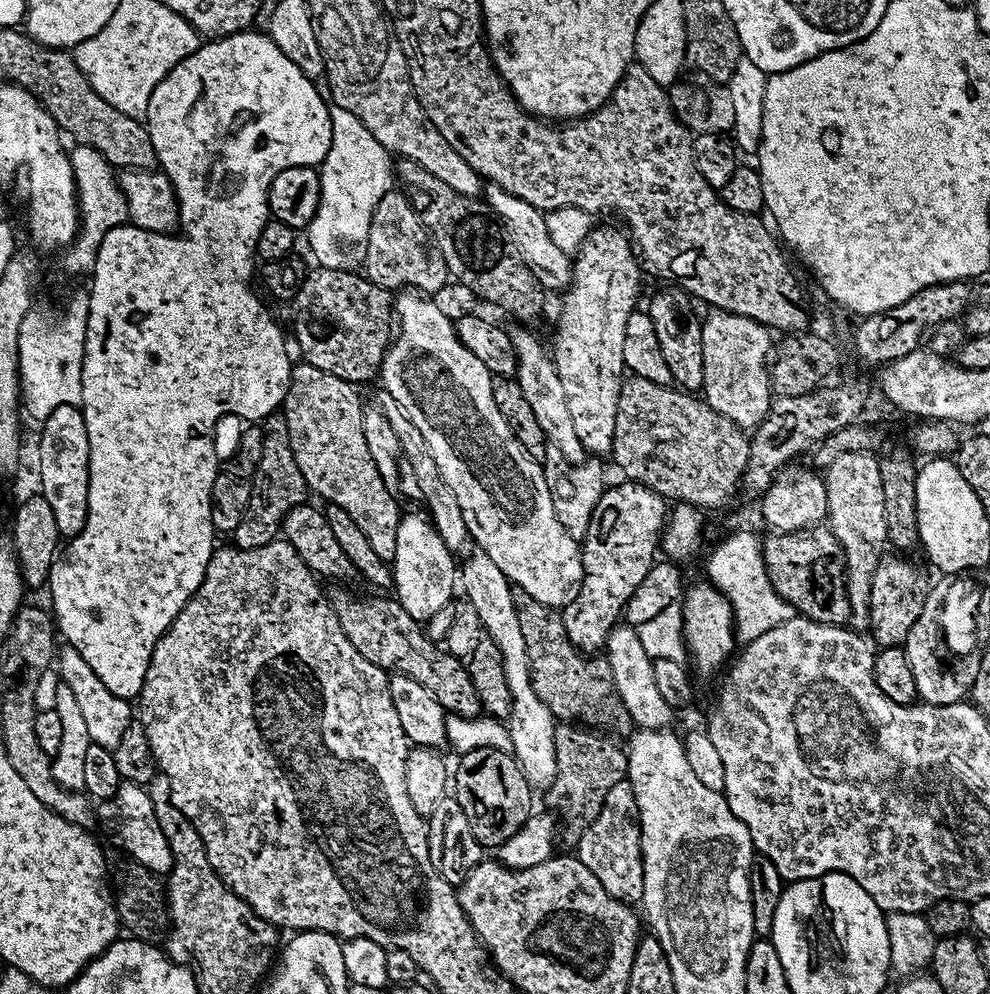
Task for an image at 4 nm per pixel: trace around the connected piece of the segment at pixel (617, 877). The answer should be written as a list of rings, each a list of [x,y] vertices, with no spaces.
[[[627,778],[618,782],[618,786],[613,786],[610,794],[606,794],[606,802],[602,806],[598,818],[594,818],[594,822],[589,824],[588,829],[582,834],[578,845],[578,859],[586,865],[590,874],[594,874],[594,878],[598,878],[598,882],[602,882],[606,894],[625,902],[643,901],[644,859],[640,849],[640,815],[634,798],[634,790]]]

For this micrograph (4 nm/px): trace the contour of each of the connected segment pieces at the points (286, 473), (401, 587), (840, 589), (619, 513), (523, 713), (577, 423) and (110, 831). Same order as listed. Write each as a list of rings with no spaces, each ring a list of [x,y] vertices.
[[[283,415],[267,417],[262,427],[262,462],[258,462],[258,470],[250,481],[250,502],[246,506],[246,514],[242,514],[242,522],[238,522],[238,526],[230,533],[231,543],[242,550],[254,550],[277,539],[284,527],[286,514],[290,514],[294,506],[305,503],[310,496],[306,478],[302,478],[302,470],[298,470],[298,462],[290,450],[290,438]]]
[[[401,515],[396,556],[390,561],[390,567],[395,599],[410,618],[427,622],[453,599],[452,587],[458,584],[458,564],[452,560],[455,560],[453,552],[444,545],[427,515]]]
[[[813,526],[804,528],[801,532],[768,534],[768,537],[763,537],[762,551],[764,553],[764,565],[774,590],[799,615],[807,616],[809,620],[819,624],[844,626],[849,623],[852,607],[848,601],[844,551],[840,543],[834,538],[831,528],[827,526]]]
[[[621,482],[605,487],[598,502],[592,508],[592,516],[588,519],[588,529],[580,544],[580,557],[584,567],[584,582],[575,593],[574,599],[565,604],[562,609],[564,629],[570,642],[585,654],[596,654],[608,643],[608,636],[614,625],[621,619],[622,610],[627,609],[628,599],[634,590],[642,583],[642,578],[652,569],[658,556],[658,545],[662,540],[662,533],[666,527],[666,517],[670,508],[663,496],[652,492],[644,485],[631,482]]]
[[[479,550],[462,564],[462,588],[468,595],[471,611],[478,614],[487,639],[493,640],[502,654],[502,666],[506,682],[512,695],[512,714],[507,717],[508,737],[512,740],[512,752],[520,762],[520,768],[533,789],[546,790],[556,777],[556,755],[554,754],[554,732],[558,723],[552,711],[538,698],[532,685],[530,662],[526,654],[526,642],[522,638],[522,626],[518,626],[516,598],[513,585],[494,566],[490,554]]]
[[[593,227],[575,253],[572,282],[563,293],[564,305],[556,324],[556,345],[550,348],[566,394],[570,422],[574,422],[574,434],[578,434],[585,453],[604,457],[612,450],[620,386],[626,379],[622,342],[626,338],[626,318],[637,307],[642,269],[629,233],[617,228]]]
[[[121,782],[110,799],[99,801],[94,816],[98,824],[100,820],[101,830],[131,859],[157,874],[172,871],[172,851],[166,834],[162,834],[162,826],[158,826],[154,802],[148,797],[147,787]]]

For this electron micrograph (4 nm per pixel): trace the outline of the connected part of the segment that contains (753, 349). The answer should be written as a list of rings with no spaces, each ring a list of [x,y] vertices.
[[[719,310],[709,311],[709,316],[705,315],[702,320],[702,362],[704,363],[704,387],[702,389],[702,396],[705,401],[718,412],[718,414],[725,415],[731,422],[737,424],[740,429],[753,430],[756,429],[760,423],[767,418],[767,412],[772,406],[774,393],[772,390],[772,382],[770,379],[770,357],[774,352],[774,340],[772,344],[773,333],[769,331],[763,324],[759,324],[757,320],[751,320],[745,316],[739,316],[733,312],[722,312]]]

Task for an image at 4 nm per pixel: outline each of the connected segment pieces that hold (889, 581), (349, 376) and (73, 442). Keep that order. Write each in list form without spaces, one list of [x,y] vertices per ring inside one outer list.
[[[900,554],[881,556],[880,564],[872,576],[868,623],[873,636],[871,639],[876,639],[880,648],[899,648],[906,642],[906,636],[922,614],[923,604],[930,589],[927,574],[918,565],[903,558],[905,557]]]
[[[313,267],[302,282],[298,294],[290,301],[290,308],[292,332],[296,335],[296,344],[300,347],[301,354],[304,355],[301,356],[303,363],[318,370],[326,370],[326,374],[334,374],[353,386],[360,386],[368,376],[368,368],[379,369],[384,361],[384,354],[390,343],[388,319],[391,321],[394,316],[394,296],[389,289],[373,284],[367,275],[352,271],[348,268]]]
[[[74,405],[59,406],[43,423],[40,430],[39,495],[50,502],[61,537],[71,538],[86,526],[90,498],[90,438],[86,434],[83,411]]]

